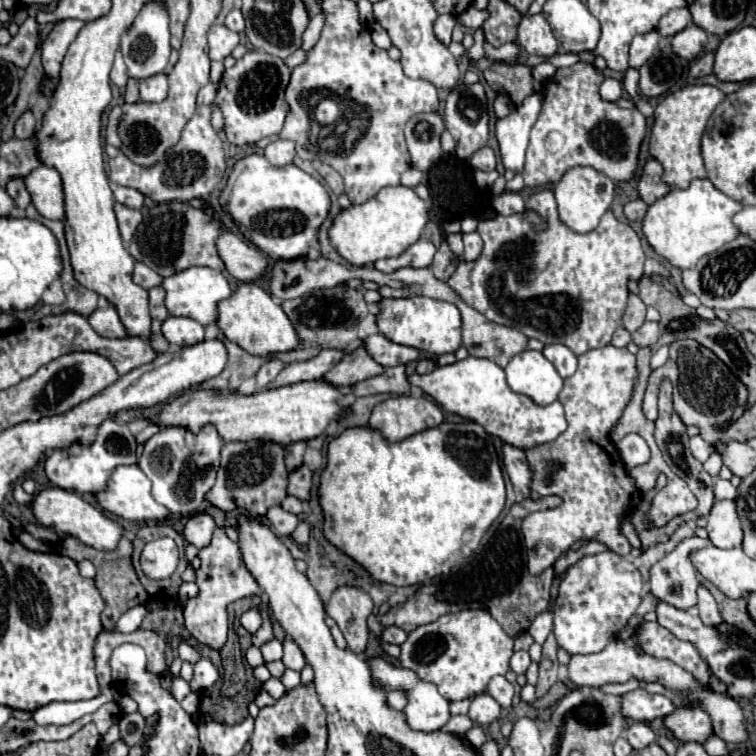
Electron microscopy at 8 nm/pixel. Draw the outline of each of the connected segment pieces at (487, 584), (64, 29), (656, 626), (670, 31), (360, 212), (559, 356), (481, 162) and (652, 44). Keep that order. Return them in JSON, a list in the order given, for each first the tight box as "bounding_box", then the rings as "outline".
[{"bounding_box":[380,497,560,637],"outline":[[[526,497],[522,503],[516,503],[508,515],[504,517],[504,521],[500,523],[500,527],[496,529],[494,537],[490,539],[490,543],[482,549],[478,549],[472,557],[468,557],[456,571],[452,571],[446,579],[440,579],[434,583],[434,587],[430,589],[430,585],[424,585],[416,597],[408,599],[406,603],[402,605],[394,605],[386,615],[380,617],[380,623],[384,627],[390,627],[390,625],[398,625],[400,629],[404,629],[406,633],[414,631],[418,625],[424,625],[424,623],[432,623],[436,621],[440,615],[446,615],[446,613],[454,613],[454,611],[462,611],[462,609],[486,609],[500,625],[502,629],[510,635],[510,637],[516,637],[518,633],[524,633],[530,623],[534,621],[534,617],[546,609],[548,601],[550,601],[550,585],[552,585],[552,579],[554,579],[554,569],[548,567],[544,573],[540,575],[530,575],[528,573],[528,567],[526,567],[526,551],[524,551],[524,539],[522,539],[522,531],[520,531],[520,523],[522,519],[532,513],[532,511],[542,511],[546,507],[556,507],[560,505],[560,499],[558,497]]]},{"bounding_box":[42,19,84,79],"outline":[[[62,19],[48,33],[48,37],[42,45],[42,65],[44,65],[46,77],[50,77],[50,79],[58,77],[58,71],[60,71],[62,59],[68,51],[68,45],[76,39],[82,25],[84,25],[84,21],[78,21],[78,19]]]},{"bounding_box":[638,621,708,685],"outline":[[[644,621],[644,627],[638,633],[638,641],[644,653],[656,659],[668,659],[682,669],[688,669],[696,681],[704,681],[704,685],[708,685],[708,667],[690,641],[680,641],[678,637],[672,637],[672,633],[668,633],[668,629],[664,629],[660,623],[648,621]]]},{"bounding_box":[656,7,692,37],"outline":[[[688,7],[672,9],[670,13],[666,13],[666,15],[660,19],[656,31],[658,31],[662,37],[672,37],[672,35],[676,35],[678,31],[682,31],[690,21],[692,21],[692,15],[688,13]]]},{"bounding_box":[330,187,428,265],"outline":[[[384,187],[376,197],[362,205],[340,211],[330,227],[330,241],[336,251],[352,265],[366,265],[386,257],[398,257],[414,245],[428,223],[428,205],[410,187]]]},{"bounding_box":[542,343,578,377],"outline":[[[556,343],[544,345],[542,353],[544,353],[546,359],[550,359],[554,363],[554,367],[558,369],[558,373],[562,377],[568,377],[568,375],[572,375],[576,371],[576,365],[578,365],[576,355],[566,345],[556,345]]]},{"bounding_box":[470,147,496,171],"outline":[[[482,147],[470,157],[470,165],[480,171],[494,171],[496,169],[496,155],[490,147]]]},{"bounding_box":[630,31,660,69],"outline":[[[656,31],[636,35],[630,45],[630,67],[640,69],[644,65],[644,61],[648,61],[648,57],[652,57],[654,49],[658,47],[658,41],[660,41],[660,35]]]}]

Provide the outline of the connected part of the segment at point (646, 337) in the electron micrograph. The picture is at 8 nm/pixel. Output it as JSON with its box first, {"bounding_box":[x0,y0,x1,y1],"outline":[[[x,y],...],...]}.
{"bounding_box":[632,321,658,347],"outline":[[[646,321],[638,331],[632,333],[632,341],[638,345],[638,347],[654,347],[658,343],[658,323],[650,323]]]}

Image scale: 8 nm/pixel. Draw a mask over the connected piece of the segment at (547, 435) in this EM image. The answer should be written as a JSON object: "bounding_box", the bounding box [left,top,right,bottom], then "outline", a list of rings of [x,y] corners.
{"bounding_box":[408,357,566,449],"outline":[[[468,357],[464,361],[456,361],[454,365],[436,367],[428,375],[414,373],[408,379],[414,387],[420,387],[428,395],[432,395],[436,403],[446,411],[476,421],[486,429],[486,433],[496,435],[520,449],[530,449],[540,443],[554,441],[566,429],[564,407],[560,401],[554,401],[550,405],[536,405],[530,397],[514,393],[506,383],[504,369],[490,359]]]}

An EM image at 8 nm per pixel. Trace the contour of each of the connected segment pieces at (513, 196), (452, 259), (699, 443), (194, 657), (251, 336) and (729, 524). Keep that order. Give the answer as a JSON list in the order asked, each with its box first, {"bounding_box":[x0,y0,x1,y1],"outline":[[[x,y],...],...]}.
[{"bounding_box":[492,191,524,215],"outline":[[[504,191],[502,195],[492,199],[492,207],[496,213],[500,215],[512,215],[512,213],[522,213],[524,207],[524,199],[520,193],[512,193],[512,191]]]},{"bounding_box":[430,241,460,281],"outline":[[[442,241],[440,249],[438,249],[436,255],[434,255],[434,263],[432,263],[430,269],[432,269],[432,273],[434,273],[436,279],[446,281],[446,279],[456,271],[456,265],[458,265],[458,263],[460,263],[460,261],[458,261],[458,257],[450,251],[448,243]]]},{"bounding_box":[690,437,714,463],"outline":[[[690,437],[690,451],[698,461],[704,463],[714,453],[714,447],[710,443],[706,443],[702,437]]]},{"bounding_box":[178,641,200,665],"outline":[[[182,641],[182,643],[180,643],[178,655],[180,655],[180,659],[182,659],[182,661],[188,661],[188,663],[192,663],[192,665],[200,661],[200,653],[198,653],[194,647],[190,647],[186,641]]]},{"bounding_box":[216,283,300,357],"outline":[[[242,283],[230,299],[220,301],[218,311],[220,317],[216,325],[222,329],[226,339],[240,345],[250,355],[268,357],[272,353],[288,353],[300,347],[300,337],[294,325],[288,321],[284,309],[276,303],[276,299],[272,299],[268,291],[264,291],[256,283]]]},{"bounding_box":[708,501,742,549],"outline":[[[716,501],[708,517],[708,539],[718,549],[732,549],[742,545],[742,527],[734,501]]]}]

